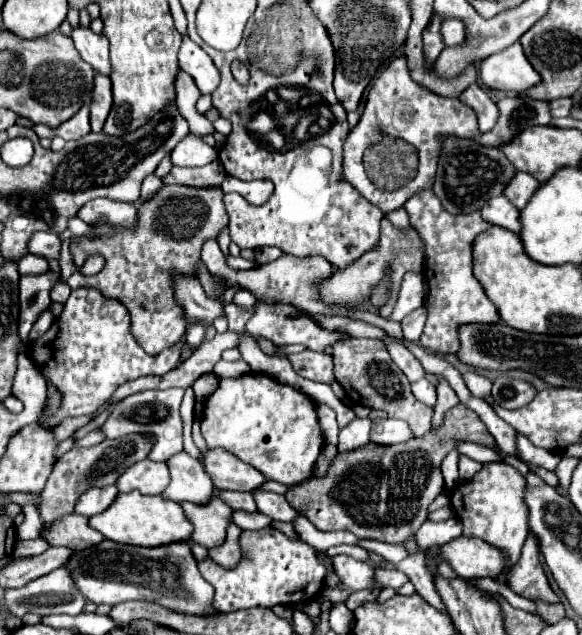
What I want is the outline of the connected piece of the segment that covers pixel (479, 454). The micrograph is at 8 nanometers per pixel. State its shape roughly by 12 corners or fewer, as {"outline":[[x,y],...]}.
{"outline":[[471,442],[457,449],[481,464],[503,461],[493,449]]}

